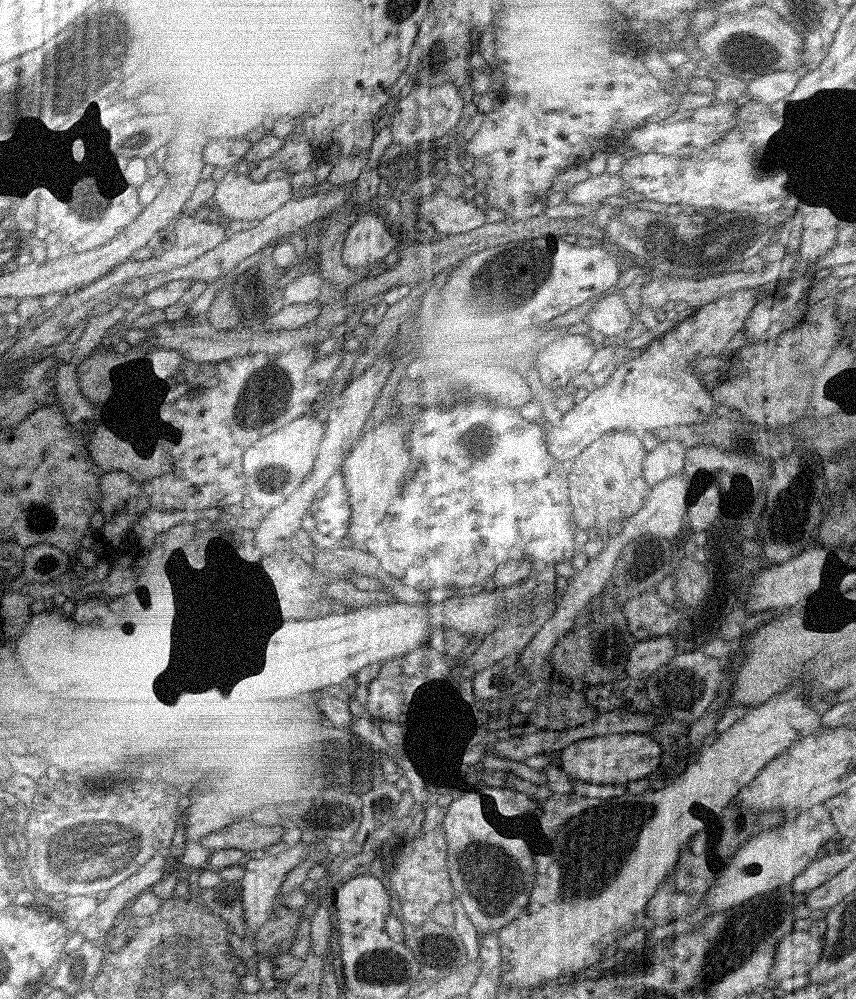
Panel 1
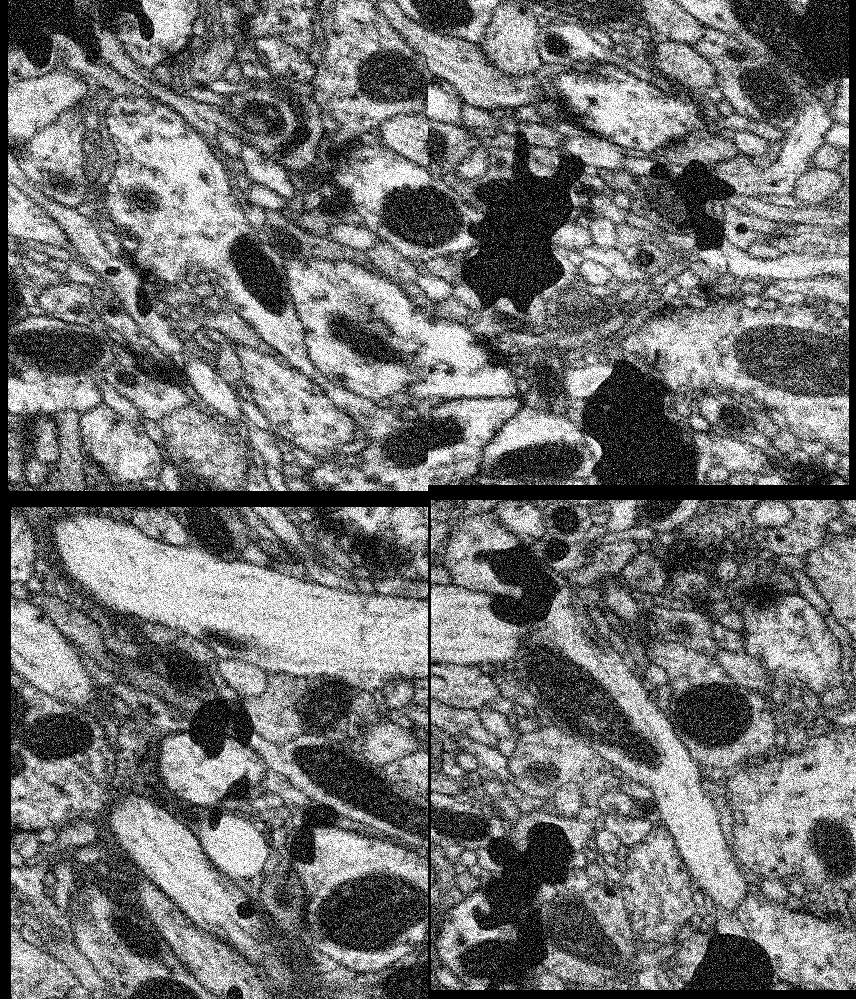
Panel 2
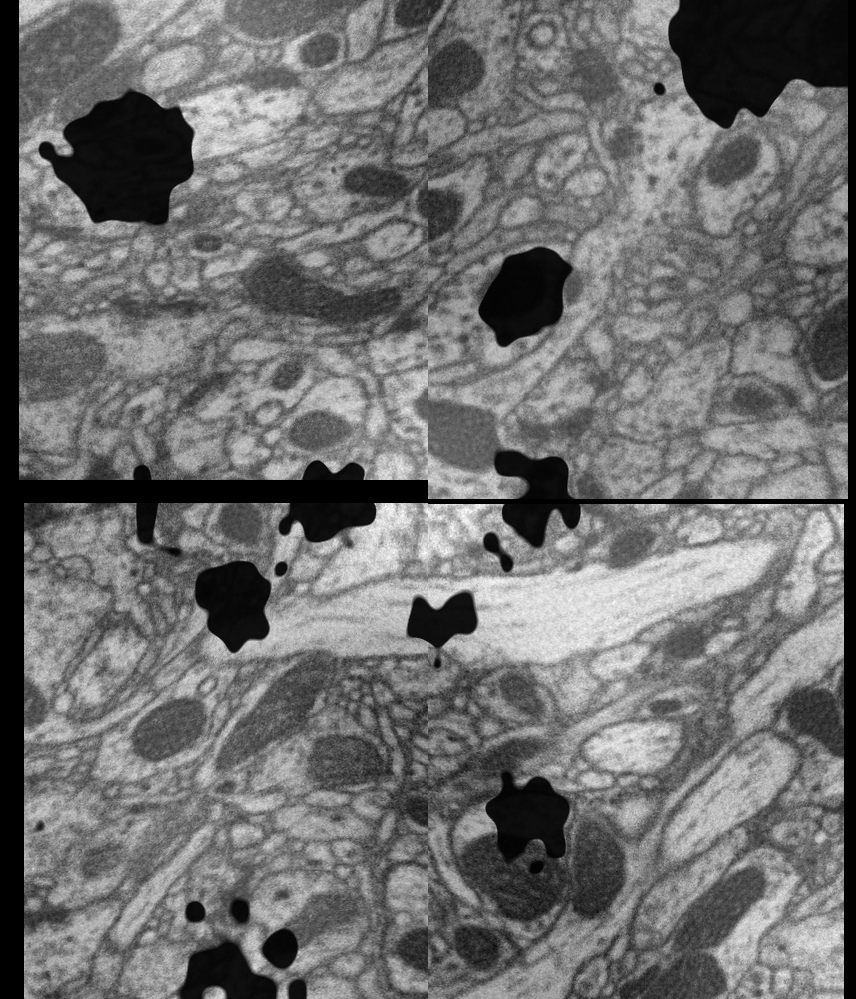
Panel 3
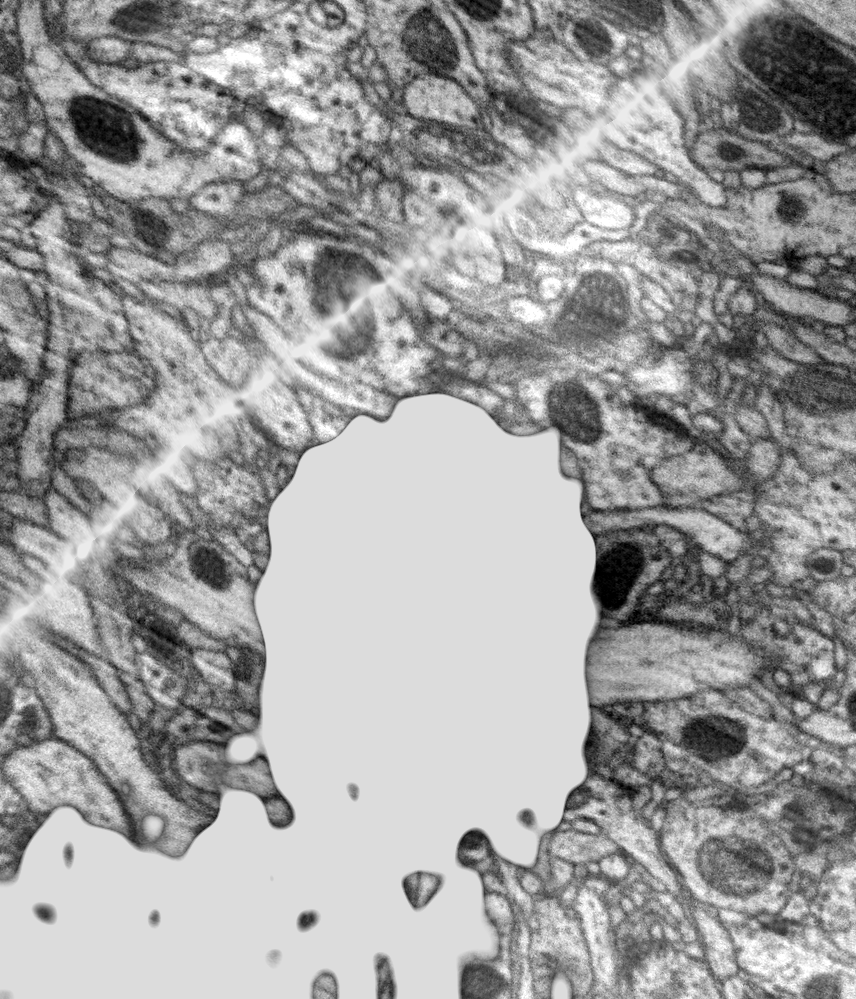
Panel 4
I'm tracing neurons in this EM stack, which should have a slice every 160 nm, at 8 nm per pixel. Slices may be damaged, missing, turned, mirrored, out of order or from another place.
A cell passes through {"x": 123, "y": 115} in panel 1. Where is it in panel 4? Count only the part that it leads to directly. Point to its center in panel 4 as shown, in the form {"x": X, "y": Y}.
{"x": 811, "y": 145}

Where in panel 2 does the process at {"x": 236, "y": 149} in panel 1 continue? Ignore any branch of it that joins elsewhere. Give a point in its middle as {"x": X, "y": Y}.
{"x": 590, "y": 150}

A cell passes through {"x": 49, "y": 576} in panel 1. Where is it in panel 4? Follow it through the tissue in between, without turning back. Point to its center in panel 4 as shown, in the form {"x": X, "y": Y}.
{"x": 825, "y": 563}

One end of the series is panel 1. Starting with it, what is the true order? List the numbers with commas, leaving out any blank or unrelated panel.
1, 4, 3, 2

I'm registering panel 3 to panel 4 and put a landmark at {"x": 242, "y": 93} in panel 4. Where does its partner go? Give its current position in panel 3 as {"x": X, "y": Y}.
{"x": 617, "y": 116}

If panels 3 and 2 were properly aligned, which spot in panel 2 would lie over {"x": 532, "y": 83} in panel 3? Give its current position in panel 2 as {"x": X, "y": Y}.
{"x": 298, "y": 90}

